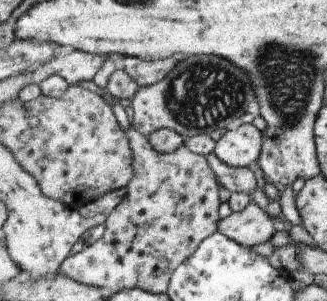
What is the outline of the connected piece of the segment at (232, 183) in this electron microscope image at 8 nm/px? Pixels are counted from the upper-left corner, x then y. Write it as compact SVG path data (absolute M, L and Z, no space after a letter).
M215 153L210 154L210 164L214 164L219 182L233 194L247 193L253 198L253 195L259 190L258 178L252 168L232 167L223 162Z

